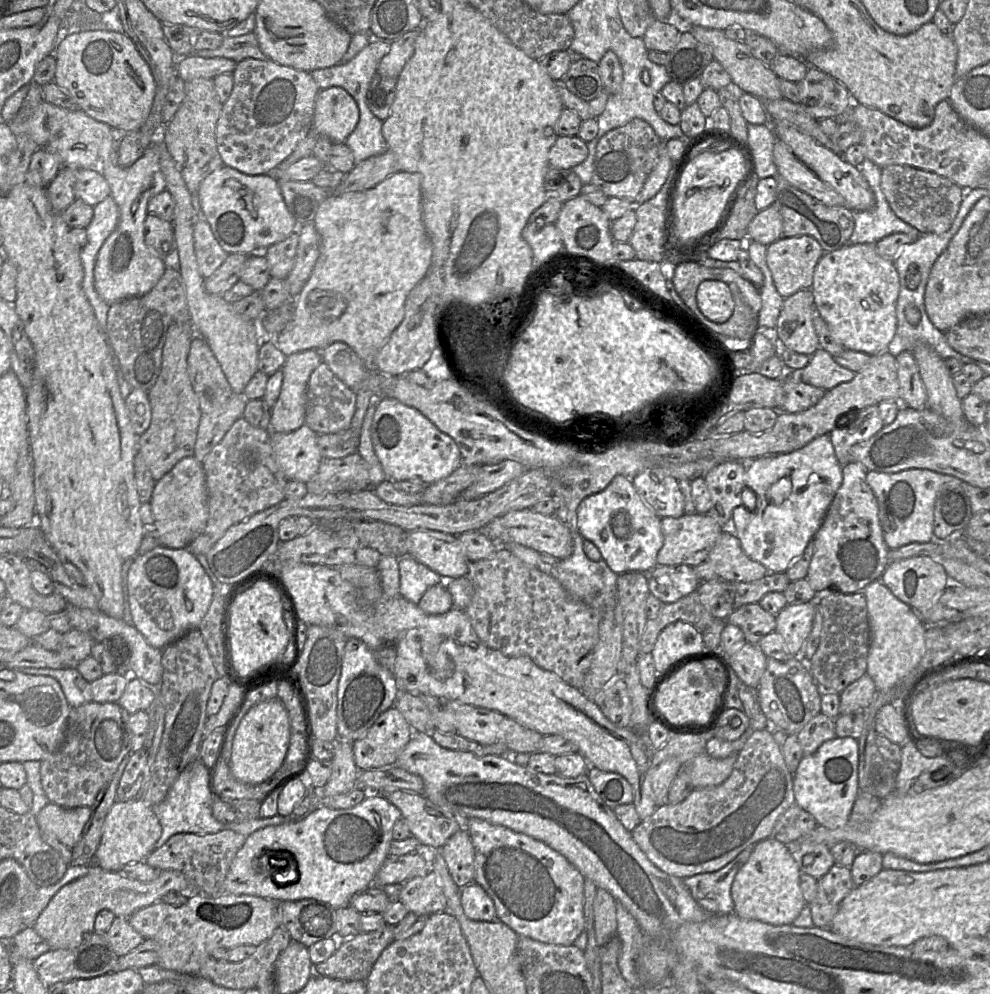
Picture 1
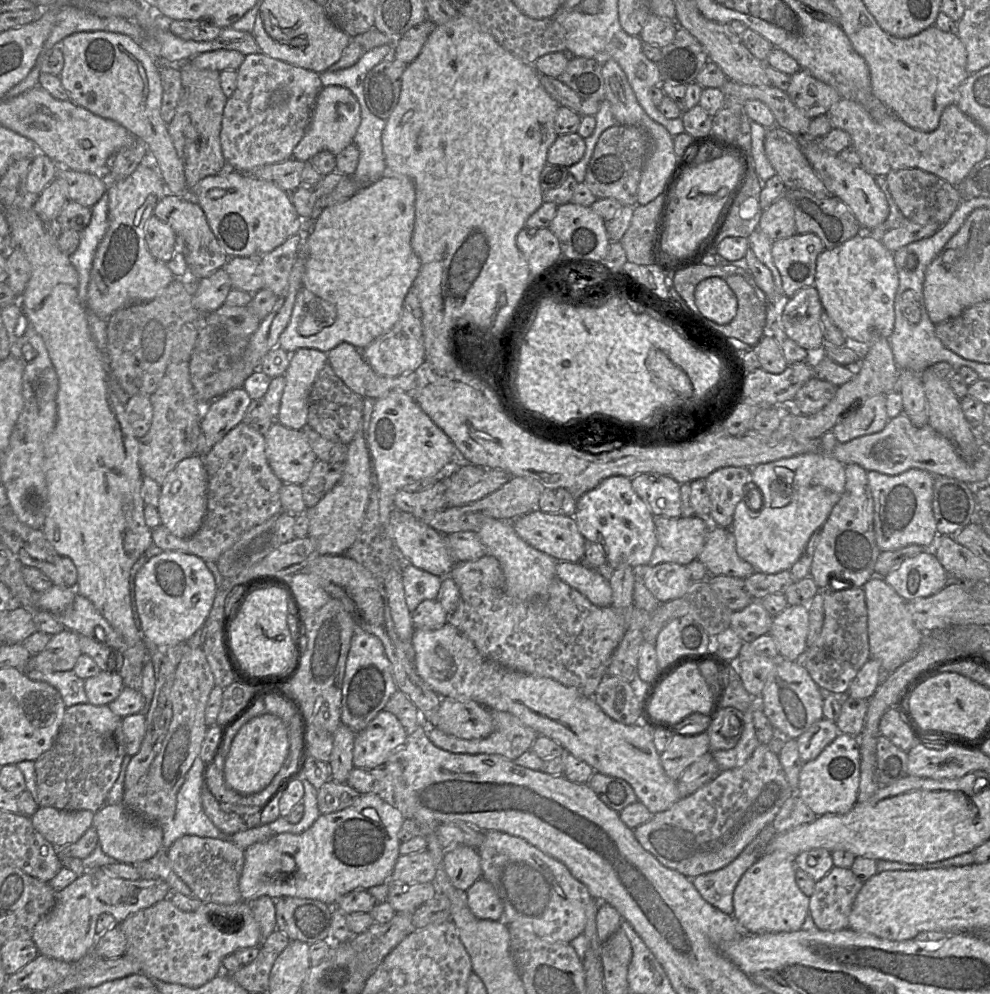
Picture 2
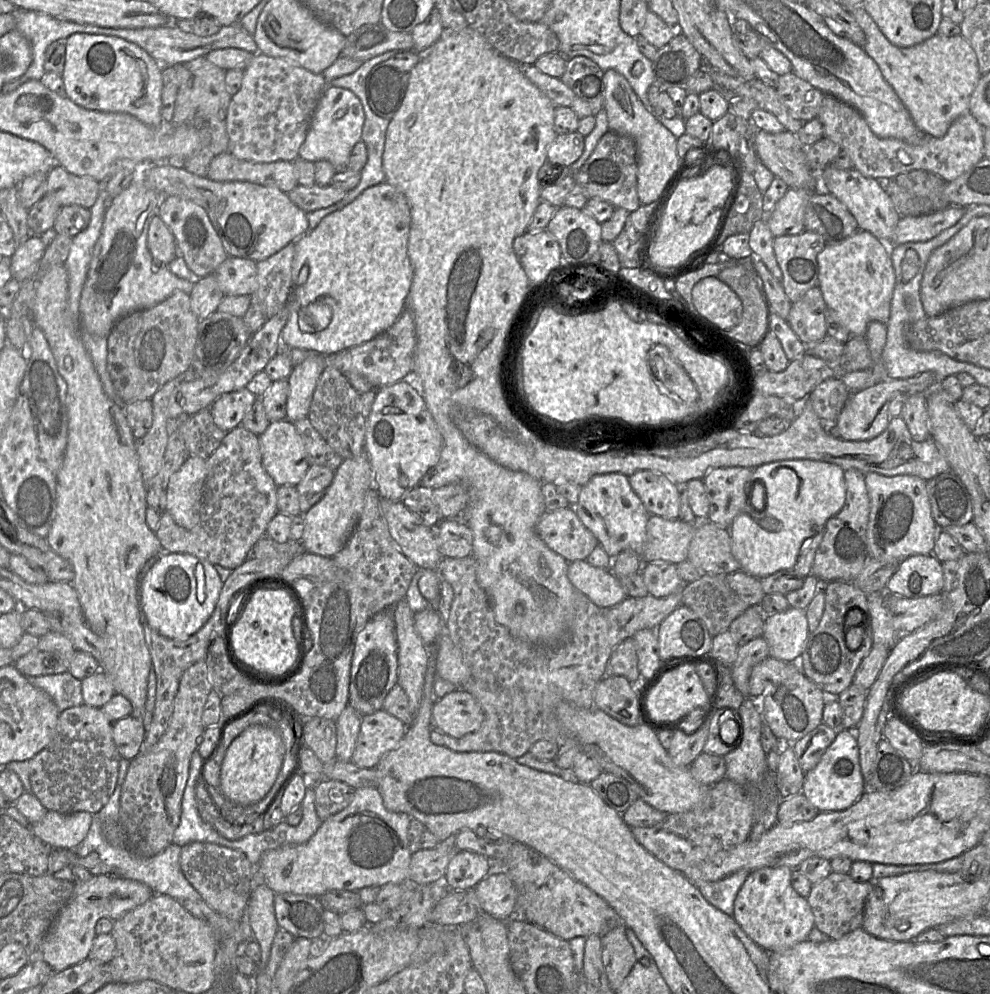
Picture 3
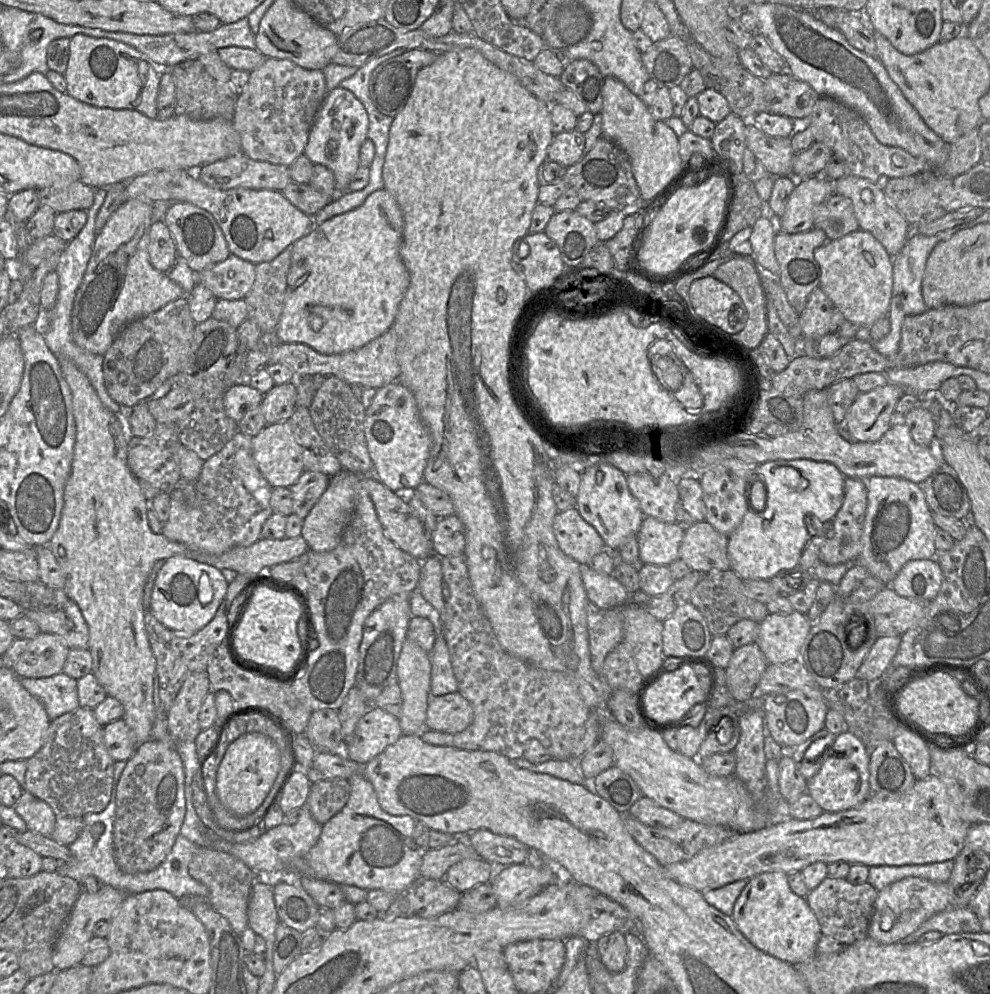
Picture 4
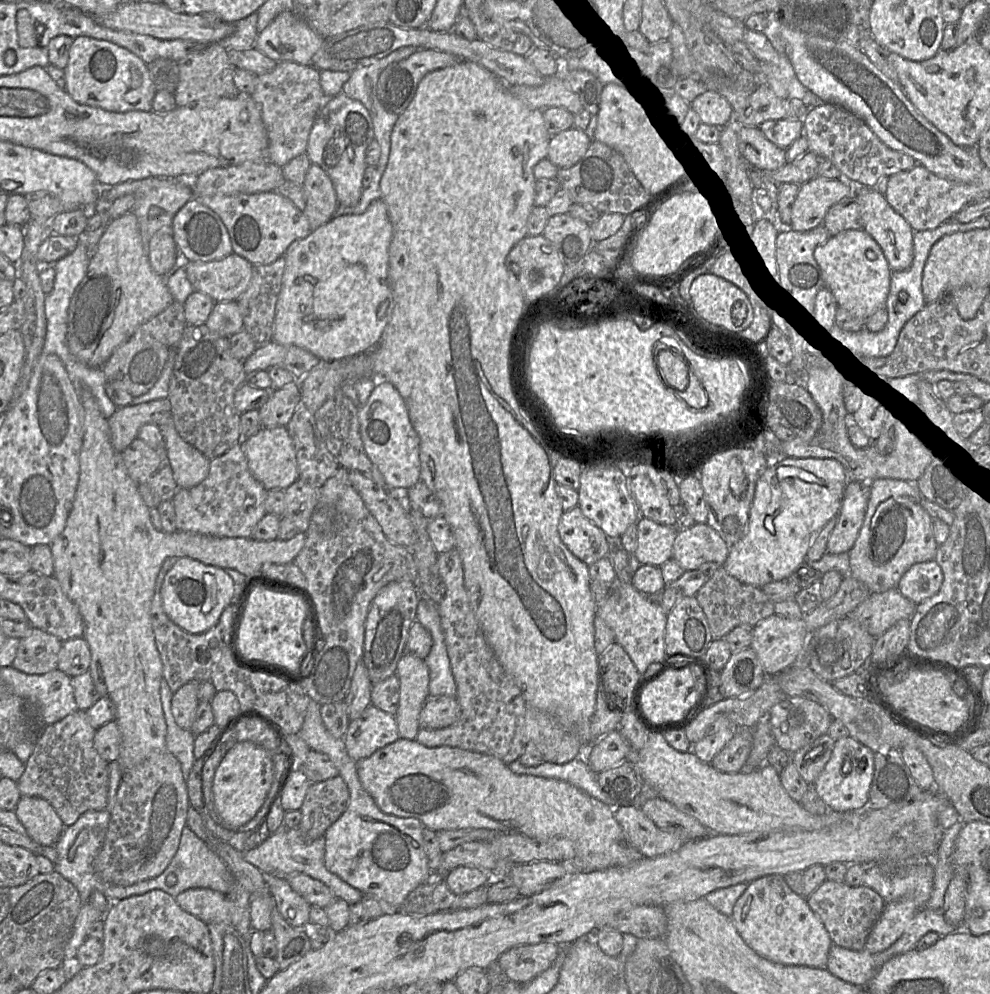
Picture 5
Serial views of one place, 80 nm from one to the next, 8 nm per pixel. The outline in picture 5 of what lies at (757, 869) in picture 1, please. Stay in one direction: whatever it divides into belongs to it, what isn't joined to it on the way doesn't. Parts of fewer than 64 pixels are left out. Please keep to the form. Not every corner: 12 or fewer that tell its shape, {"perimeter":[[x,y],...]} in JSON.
{"perimeter":[[784,876],[749,883],[731,919],[784,965],[826,967],[833,945]]}

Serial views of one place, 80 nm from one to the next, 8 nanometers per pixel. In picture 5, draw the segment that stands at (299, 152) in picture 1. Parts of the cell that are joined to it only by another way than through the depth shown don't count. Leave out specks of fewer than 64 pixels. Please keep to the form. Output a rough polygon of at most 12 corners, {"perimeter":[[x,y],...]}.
{"perimeter":[[343,92],[325,100],[306,153],[341,206],[361,197],[371,115]]}

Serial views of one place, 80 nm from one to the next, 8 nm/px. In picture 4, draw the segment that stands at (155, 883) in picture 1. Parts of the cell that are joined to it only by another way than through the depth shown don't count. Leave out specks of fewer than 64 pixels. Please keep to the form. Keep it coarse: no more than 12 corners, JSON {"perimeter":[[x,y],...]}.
{"perimeter":[[109,885],[80,893],[53,950],[55,971],[81,964],[95,924],[127,895]]}

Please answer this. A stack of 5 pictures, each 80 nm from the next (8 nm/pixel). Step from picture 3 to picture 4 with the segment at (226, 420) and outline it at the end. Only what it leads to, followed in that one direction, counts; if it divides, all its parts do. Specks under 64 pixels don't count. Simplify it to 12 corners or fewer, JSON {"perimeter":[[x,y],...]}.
{"perimeter":[[237,383],[223,398],[225,413],[237,423],[260,406],[264,394]]}

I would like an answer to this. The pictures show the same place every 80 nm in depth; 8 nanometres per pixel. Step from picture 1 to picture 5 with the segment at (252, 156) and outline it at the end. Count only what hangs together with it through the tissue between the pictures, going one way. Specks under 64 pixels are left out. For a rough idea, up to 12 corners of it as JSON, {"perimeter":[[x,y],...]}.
{"perimeter":[[291,61],[257,75],[251,96],[266,160],[305,153],[328,98],[320,70]]}

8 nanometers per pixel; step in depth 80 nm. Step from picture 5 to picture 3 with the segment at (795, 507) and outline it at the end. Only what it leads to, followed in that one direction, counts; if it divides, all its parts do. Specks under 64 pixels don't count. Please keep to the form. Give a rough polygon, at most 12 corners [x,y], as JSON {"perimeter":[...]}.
{"perimeter":[[811,459],[756,467],[765,488],[728,529],[741,570],[793,569],[843,508],[844,472]]}

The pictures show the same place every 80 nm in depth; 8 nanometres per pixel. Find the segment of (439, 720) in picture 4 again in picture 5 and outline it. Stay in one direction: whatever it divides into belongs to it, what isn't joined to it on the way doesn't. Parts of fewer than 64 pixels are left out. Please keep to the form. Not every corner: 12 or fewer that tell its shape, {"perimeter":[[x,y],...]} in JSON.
{"perimeter":[[429,695],[420,727],[442,729],[460,716],[456,697]]}

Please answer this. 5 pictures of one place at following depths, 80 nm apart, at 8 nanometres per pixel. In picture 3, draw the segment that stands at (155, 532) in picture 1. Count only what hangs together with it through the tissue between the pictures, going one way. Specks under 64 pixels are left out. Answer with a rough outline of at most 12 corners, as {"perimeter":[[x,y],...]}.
{"perimeter":[[189,456],[171,475],[166,511],[177,525],[200,521],[205,460]]}

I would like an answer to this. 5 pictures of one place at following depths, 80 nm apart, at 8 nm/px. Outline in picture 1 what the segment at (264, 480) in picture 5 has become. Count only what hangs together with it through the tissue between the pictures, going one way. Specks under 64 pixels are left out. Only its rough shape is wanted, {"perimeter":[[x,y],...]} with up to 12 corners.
{"perimeter":[[307,424],[270,432],[288,481],[307,483],[323,459],[318,434]]}

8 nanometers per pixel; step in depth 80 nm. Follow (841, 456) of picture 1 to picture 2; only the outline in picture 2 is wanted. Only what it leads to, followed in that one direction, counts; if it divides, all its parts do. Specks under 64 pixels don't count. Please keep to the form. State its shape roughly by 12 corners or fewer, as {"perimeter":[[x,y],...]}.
{"perimeter":[[886,395],[852,404],[831,431],[847,443],[882,431]]}

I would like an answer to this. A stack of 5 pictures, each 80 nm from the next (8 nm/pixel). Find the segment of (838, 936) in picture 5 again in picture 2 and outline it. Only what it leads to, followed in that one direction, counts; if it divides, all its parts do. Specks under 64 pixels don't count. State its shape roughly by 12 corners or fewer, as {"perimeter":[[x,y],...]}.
{"perimeter":[[836,866],[817,881],[809,914],[824,931],[849,928],[862,886]]}

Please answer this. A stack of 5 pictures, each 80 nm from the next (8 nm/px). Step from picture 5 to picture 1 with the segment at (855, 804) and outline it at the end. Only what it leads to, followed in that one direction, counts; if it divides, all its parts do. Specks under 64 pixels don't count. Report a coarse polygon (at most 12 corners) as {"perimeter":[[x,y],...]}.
{"perimeter":[[825,741],[793,774],[795,804],[828,829],[859,794],[858,741]]}

